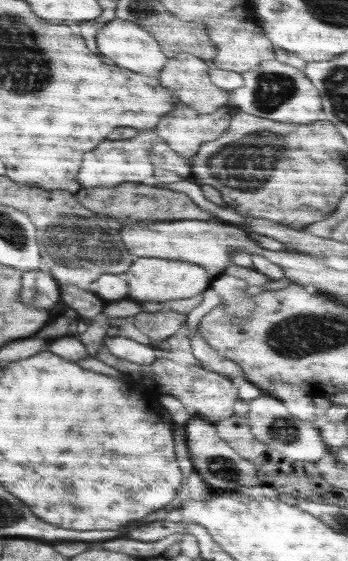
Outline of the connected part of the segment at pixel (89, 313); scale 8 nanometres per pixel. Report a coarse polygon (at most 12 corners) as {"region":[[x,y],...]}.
{"region":[[58,284],[60,297],[80,319],[94,319],[104,309],[94,291]]}

